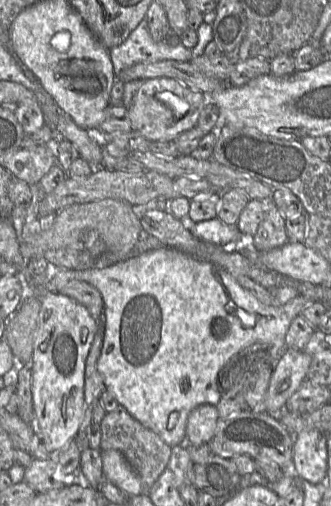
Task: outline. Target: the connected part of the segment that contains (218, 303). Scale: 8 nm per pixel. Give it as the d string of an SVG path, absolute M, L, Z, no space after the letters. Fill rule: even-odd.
M162 247L156 250L138 253L105 268L88 268L82 270L57 269L48 262L46 272L50 272L51 279L43 287L38 287L44 288L45 291L42 292L60 293L62 288L70 281L79 280L91 284L101 293L103 299L104 339L101 354L97 362L97 369L103 378L105 388L113 394L118 404L124 407L134 419L160 436L170 447L186 443L186 422L189 413L194 408L201 404L211 404L214 406L218 404L223 392L219 382L225 370L234 361L242 357L245 352L248 352L248 349L252 346L263 348L271 358L271 361L276 363L287 348L285 336L291 322L308 304L315 302L309 301L307 298L298 294L288 303L280 307L264 305L249 291L244 289L226 270L209 261L197 259L172 247ZM183 379L188 379L189 381L187 390L182 389L181 381Z

